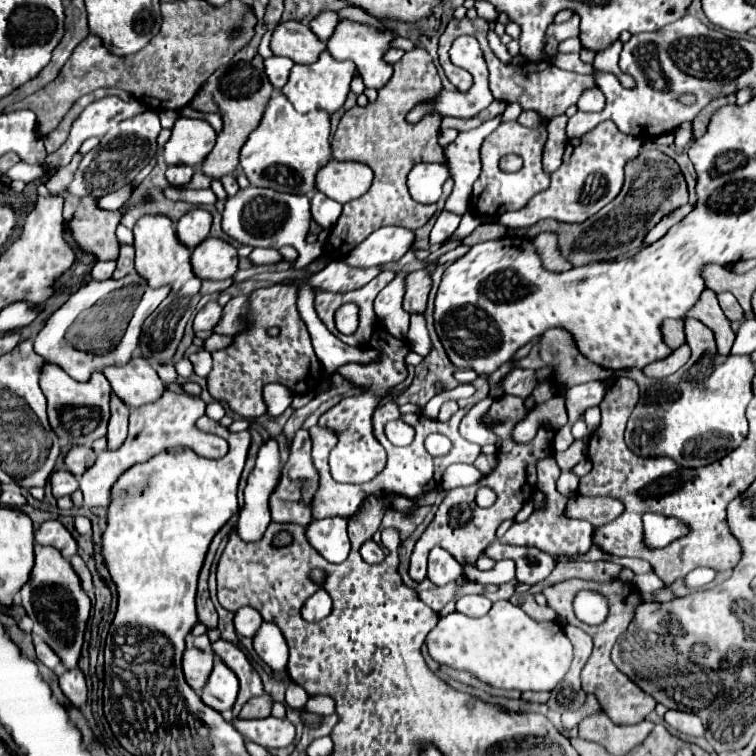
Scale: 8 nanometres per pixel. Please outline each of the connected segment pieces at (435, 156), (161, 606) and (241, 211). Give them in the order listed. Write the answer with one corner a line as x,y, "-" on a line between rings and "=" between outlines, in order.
425,49
407,51
401,57
401,61
397,61
393,67
395,73
391,81
383,89
379,89
377,101
365,107
355,105
349,111
345,111
333,135
331,141
333,157
337,161
361,161
369,165
375,173
375,179
363,197
343,205
343,213
333,225
323,249
325,257
329,259
343,259
351,251
351,247
364,241
375,229
383,225
401,225
413,231
423,227
433,217
435,211
443,209
449,193
453,191
453,181
447,179
442,188
442,196
435,205
415,203
407,193
405,179
415,163
447,161
443,149
437,143
439,117
425,115
419,123
409,123
405,119
407,113
421,101
433,101
437,93
443,89
443,85
433,65
433,59
=
201,417
199,431
213,431
227,439
229,453
221,459
205,459
187,447
173,447
153,455
145,463
129,467
111,487
111,501
107,507
107,529
101,541
101,555
105,567
117,587
117,613
115,625
145,625
151,631
163,633
173,649
185,649
185,635
197,623
195,591
199,569
203,567
205,553
215,533
239,511
237,485
245,465
251,435
249,431
229,433
217,421
=
247,187
241,189
235,197
229,197
223,209
223,231
235,241
251,247
267,245
291,245
301,253
301,263
309,263
315,257
305,251
305,237
309,231
311,211
309,199
305,195
289,195
273,189

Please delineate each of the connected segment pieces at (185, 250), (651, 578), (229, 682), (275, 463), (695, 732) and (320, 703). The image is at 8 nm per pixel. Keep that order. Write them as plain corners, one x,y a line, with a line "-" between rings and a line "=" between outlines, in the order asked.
161,213
143,215
133,227
133,235
135,235
133,247
135,247
137,273
141,277
145,277
151,287
161,287
161,285
171,283
171,293
167,295
167,299
143,323
139,347
145,357
155,359
157,363
169,363
183,337
187,321
195,315
197,301
201,299
201,295
199,295
201,279
195,277
193,269
191,269
191,263
189,263
191,249
177,239
175,223
167,215
161,215
=
655,573
637,575
637,577
633,579
633,583
635,583
635,587
637,587
641,593
655,593
655,591
663,589
663,585
665,585
=
217,659
217,663
215,663
205,687
201,689
199,697
211,709
225,713
233,707
235,697
237,697
237,689
239,689
239,683
237,683
235,673
223,661
=
269,439
261,445
255,469
251,471
245,487
245,505
239,513
237,535
245,543
255,543
263,537
269,517
269,495
273,493
281,473
279,447
275,439
=
667,711
665,713
665,721
673,727
673,729
677,729
677,731
681,731
681,733
685,733
685,735
693,735
693,737
701,737
703,733
705,733
705,729
703,729
703,725
701,725
701,719
695,715
695,713
685,713
685,711
=
329,696
310,697
304,709
322,716
328,716
335,712
335,701

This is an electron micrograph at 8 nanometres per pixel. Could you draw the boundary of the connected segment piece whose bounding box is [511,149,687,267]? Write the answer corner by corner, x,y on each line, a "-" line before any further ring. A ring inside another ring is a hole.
641,149
641,153
627,161
625,165
625,183
621,193
603,207
597,215
589,217
583,223
559,223
559,221
541,221
539,225
527,229
513,229
513,235
521,237
535,237
539,233
555,233
559,237
561,255
573,265
585,265
587,261
599,259
615,259
631,249
639,249
643,237
649,233
651,227
659,223
661,217
671,213
673,209
687,203
687,183
679,173
679,167
673,159
663,155
661,151

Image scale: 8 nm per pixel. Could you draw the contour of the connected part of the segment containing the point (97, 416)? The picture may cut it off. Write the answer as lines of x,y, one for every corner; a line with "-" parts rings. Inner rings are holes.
45,361
43,367
41,367
39,383
41,383
41,391
47,397
49,423
63,443
91,445
97,437
103,437
107,433
111,385
101,371
95,371
89,381
79,383
79,381
71,379
63,369
59,369
59,365
-
65,409
71,409
71,417
63,417

